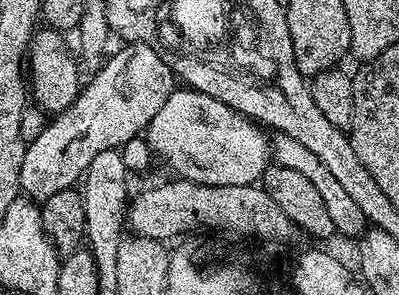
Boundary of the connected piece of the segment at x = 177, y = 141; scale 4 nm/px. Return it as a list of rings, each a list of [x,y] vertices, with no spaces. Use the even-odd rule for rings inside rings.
[[[176,88],[173,89],[172,95],[166,100],[166,104],[162,104],[162,108],[158,108],[158,113],[154,115],[154,120],[150,120],[146,131],[146,141],[148,149],[152,151],[153,155],[155,155],[157,159],[161,158],[161,160],[173,170],[172,174],[179,176],[181,179],[204,186],[238,186],[259,183],[261,179],[263,179],[265,168],[270,165],[270,138],[267,133],[264,135],[263,132],[265,133],[255,121],[244,117],[243,114],[235,111],[232,107],[228,107],[221,100],[216,100],[212,96],[204,95],[198,90]]]

